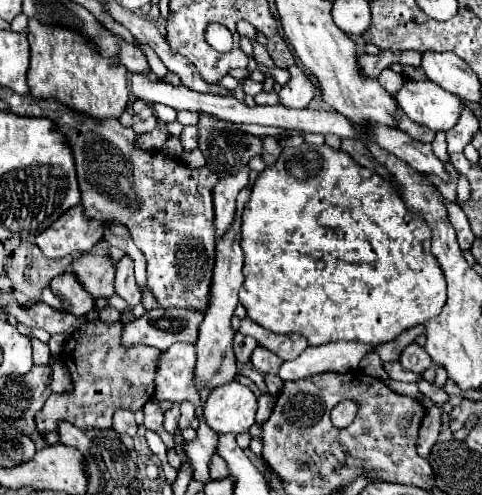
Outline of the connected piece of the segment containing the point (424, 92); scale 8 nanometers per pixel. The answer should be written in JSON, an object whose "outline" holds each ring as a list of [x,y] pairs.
{"outline":[[[407,79],[397,93],[397,103],[411,121],[433,131],[449,131],[459,121],[461,109],[465,107],[459,97],[429,79]]]}

